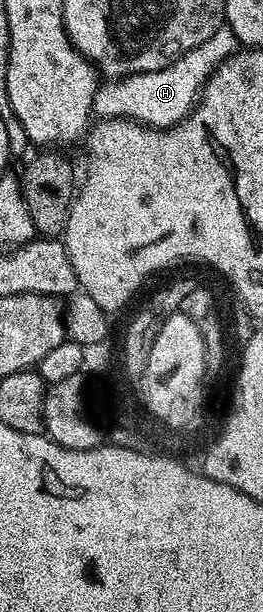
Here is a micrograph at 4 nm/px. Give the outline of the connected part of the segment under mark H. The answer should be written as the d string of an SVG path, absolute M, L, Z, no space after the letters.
M222 27L211 35L211 39L199 43L199 47L191 47L191 51L159 71L133 73L129 77L106 80L98 84L95 91L93 117L128 117L150 129L169 129L172 125L180 125L193 112L205 87L205 80L238 49L237 36L228 27Z

